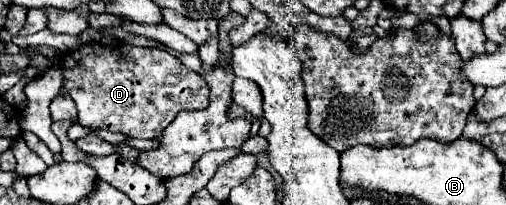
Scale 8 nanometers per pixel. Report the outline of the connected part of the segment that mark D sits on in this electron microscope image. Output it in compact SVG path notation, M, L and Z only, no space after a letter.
M125 43L83 45L81 61L67 55L59 67L65 77L61 93L73 97L79 109L77 123L85 127L155 139L177 113L209 107L209 87L205 79L161 49L131 47Z

